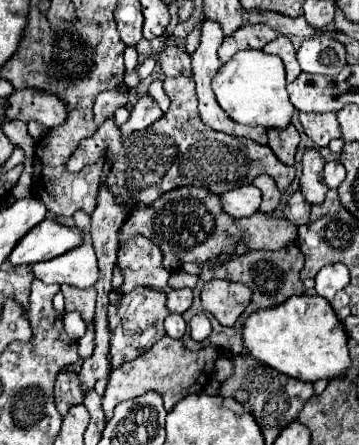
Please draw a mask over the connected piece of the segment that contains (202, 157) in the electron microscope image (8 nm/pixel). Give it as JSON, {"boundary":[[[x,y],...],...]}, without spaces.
{"boundary":[[[166,78],[164,90],[170,96],[170,108],[150,128],[146,128],[142,134],[132,134],[128,140],[122,140],[120,128],[112,118],[108,118],[92,138],[80,142],[66,168],[70,172],[82,170],[82,166],[94,164],[106,154],[106,158],[110,160],[106,184],[112,190],[114,198],[118,198],[118,202],[124,202],[128,208],[138,202],[150,204],[164,192],[188,184],[206,188],[214,194],[222,194],[242,184],[252,184],[258,174],[268,174],[270,178],[274,178],[282,194],[290,188],[296,170],[278,162],[268,146],[258,146],[248,138],[230,138],[228,134],[218,134],[202,124],[202,120],[198,118],[198,102],[192,78]]]}

